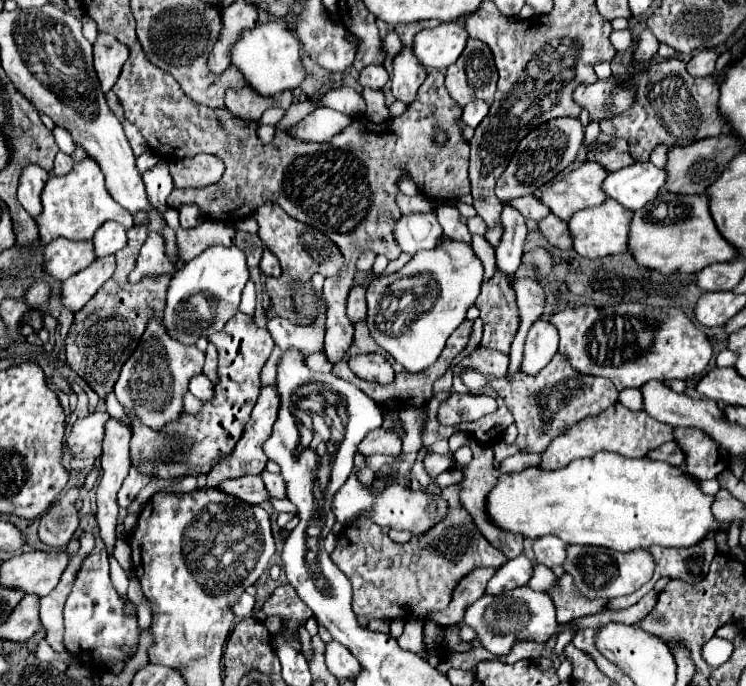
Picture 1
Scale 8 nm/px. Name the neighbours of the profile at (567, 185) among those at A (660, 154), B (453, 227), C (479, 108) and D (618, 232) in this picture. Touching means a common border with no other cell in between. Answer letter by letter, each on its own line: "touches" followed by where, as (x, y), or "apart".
A: apart
B: apart
C: apart
D: touches (586, 208)

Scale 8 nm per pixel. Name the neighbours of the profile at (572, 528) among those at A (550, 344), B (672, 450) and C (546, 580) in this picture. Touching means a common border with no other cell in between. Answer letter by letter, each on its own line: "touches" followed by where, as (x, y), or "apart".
A: apart
B: touches (664, 462)
C: apart

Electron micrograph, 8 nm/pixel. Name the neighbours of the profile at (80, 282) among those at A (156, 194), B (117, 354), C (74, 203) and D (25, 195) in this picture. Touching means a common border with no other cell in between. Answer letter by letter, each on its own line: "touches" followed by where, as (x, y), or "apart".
A: apart
B: touches (101, 286)
C: apart
D: apart

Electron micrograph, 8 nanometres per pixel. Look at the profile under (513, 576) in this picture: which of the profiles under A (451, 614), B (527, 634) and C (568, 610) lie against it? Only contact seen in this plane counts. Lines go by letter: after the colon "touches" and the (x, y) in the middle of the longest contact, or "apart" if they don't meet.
A: touches (489, 580)
B: touches (506, 590)
C: apart

